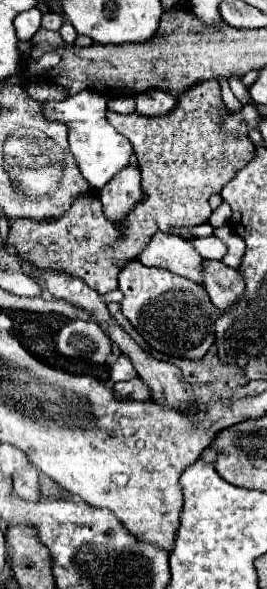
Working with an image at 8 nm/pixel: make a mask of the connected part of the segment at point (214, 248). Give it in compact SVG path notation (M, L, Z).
M215 235L211 237L205 237L205 239L193 239L193 245L197 247L197 251L201 253L203 259L215 259L215 261L221 261L227 253L227 245L217 239Z

